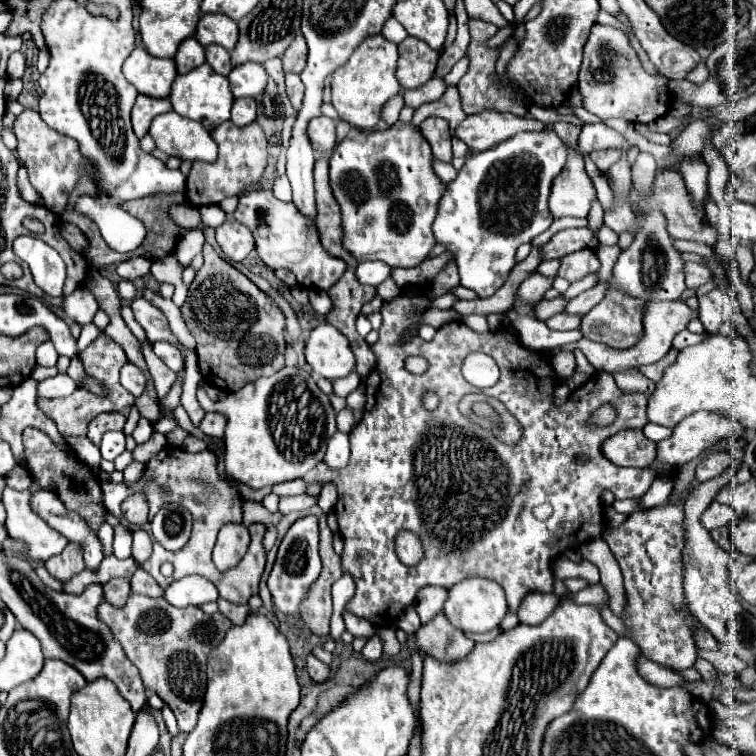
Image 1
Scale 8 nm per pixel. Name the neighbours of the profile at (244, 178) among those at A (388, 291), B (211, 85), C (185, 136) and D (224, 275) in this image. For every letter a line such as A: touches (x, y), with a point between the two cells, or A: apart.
A: apart
B: touches (219, 124)
C: touches (217, 151)
D: apart

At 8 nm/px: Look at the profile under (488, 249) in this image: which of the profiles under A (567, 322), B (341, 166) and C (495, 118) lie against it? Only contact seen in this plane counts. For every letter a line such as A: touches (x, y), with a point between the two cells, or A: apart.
A: apart
B: touches (437, 214)
C: touches (509, 138)

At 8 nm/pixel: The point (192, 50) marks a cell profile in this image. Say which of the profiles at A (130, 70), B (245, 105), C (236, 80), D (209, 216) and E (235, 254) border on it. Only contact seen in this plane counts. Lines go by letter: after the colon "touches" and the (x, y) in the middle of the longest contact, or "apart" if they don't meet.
A: touches (175, 65)
B: apart
C: apart
D: apart
E: apart

